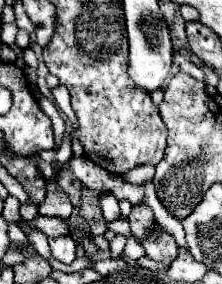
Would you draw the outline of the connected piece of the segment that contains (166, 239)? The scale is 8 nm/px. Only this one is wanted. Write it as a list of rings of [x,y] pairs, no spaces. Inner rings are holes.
[[[134,206],[130,216],[130,230],[136,242],[144,248],[146,256],[154,262],[170,266],[178,256],[178,244],[168,232],[162,232],[154,220],[154,214],[146,206]]]

